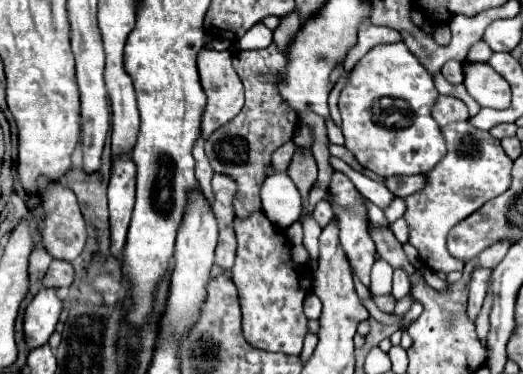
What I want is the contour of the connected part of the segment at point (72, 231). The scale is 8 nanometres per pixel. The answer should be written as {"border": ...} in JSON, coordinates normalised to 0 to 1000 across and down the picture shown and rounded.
{"border":[[[76,484],[80,516],[84,516],[84,570],[88,570],[88,591],[84,591],[84,628],[80,628],[80,655],[88,660],[88,671],[115,698],[141,698],[164,650],[164,596],[161,580],[153,570],[145,521],[122,500],[119,489],[103,489],[103,484]]]}

